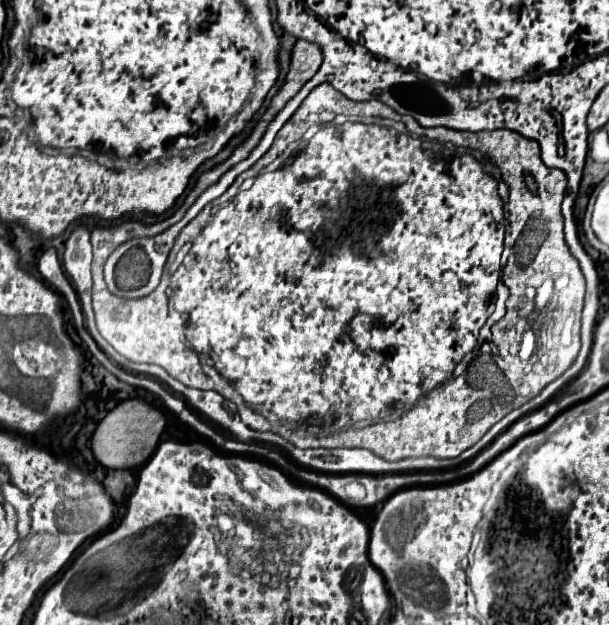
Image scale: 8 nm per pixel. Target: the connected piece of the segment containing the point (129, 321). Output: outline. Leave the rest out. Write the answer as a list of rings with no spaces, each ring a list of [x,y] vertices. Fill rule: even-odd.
[[[322,83],[312,89],[292,119],[280,129],[268,155],[242,173],[223,195],[206,205],[200,215],[182,229],[167,259],[175,260],[168,266],[169,271],[178,269],[172,275],[172,283],[171,274],[164,271],[158,287],[150,295],[138,301],[128,301],[114,297],[106,289],[102,267],[120,243],[136,237],[158,235],[174,225],[178,217],[172,215],[154,225],[131,218],[120,222],[120,225],[96,227],[92,231],[92,303],[96,325],[100,335],[126,359],[136,363],[156,363],[188,387],[213,390],[224,395],[236,403],[238,413],[248,427],[254,431],[274,431],[300,449],[364,447],[386,461],[420,455],[440,459],[458,457],[506,413],[524,405],[550,381],[560,377],[574,363],[580,351],[584,275],[564,243],[564,219],[560,213],[564,191],[566,175],[540,161],[540,147],[532,139],[524,139],[508,129],[482,133],[452,131],[446,127],[424,129],[412,117],[398,115],[378,99],[352,101],[338,93],[330,83]],[[336,115],[402,121],[410,135],[380,125],[334,125],[330,121]],[[312,125],[322,127],[302,151],[286,159],[278,171],[256,177],[248,191],[240,191],[246,179],[258,175],[266,165],[282,155],[292,141],[302,139],[306,129]],[[446,143],[480,151],[486,159],[500,167],[502,179],[510,191],[504,211],[502,199],[496,191],[496,181],[482,169],[484,165],[472,153],[462,153]],[[212,204],[226,207],[212,215]],[[500,277],[506,286],[500,283]],[[546,281],[552,281],[552,297],[548,305],[538,311],[536,321],[528,328],[536,335],[536,351],[528,361],[520,359],[520,367],[518,359],[508,353],[508,347],[498,347],[500,353],[494,357],[496,367],[492,367],[492,381],[480,381],[472,387],[466,375],[461,374],[475,358],[470,351],[474,349],[476,339],[475,352],[485,342],[492,344],[492,325],[502,319],[506,309],[518,311],[522,307],[524,289],[528,285],[540,287],[538,285]],[[392,397],[398,399],[398,403],[390,407]],[[406,405],[414,407],[398,419],[372,423],[375,419],[392,415],[400,407],[404,409]]]

